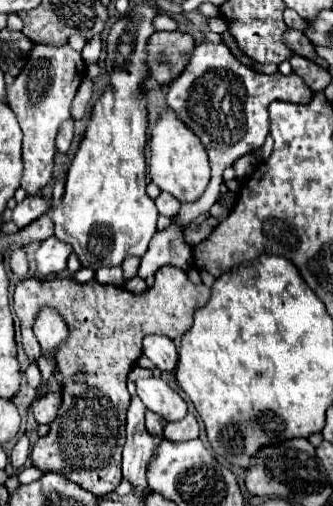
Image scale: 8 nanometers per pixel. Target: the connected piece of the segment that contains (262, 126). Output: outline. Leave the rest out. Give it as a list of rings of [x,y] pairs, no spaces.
[[[207,41],[199,43],[181,77],[169,85],[167,105],[175,111],[179,121],[183,121],[201,139],[211,163],[211,183],[207,185],[201,201],[195,201],[193,205],[181,205],[179,213],[175,215],[175,225],[185,229],[201,213],[207,213],[219,199],[225,167],[231,167],[241,155],[253,153],[265,143],[269,135],[267,107],[273,101],[309,103],[311,97],[313,91],[295,73],[257,73],[255,69],[243,65],[227,45],[215,45]]]

